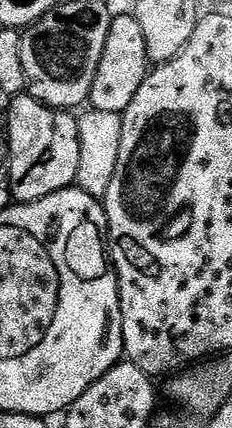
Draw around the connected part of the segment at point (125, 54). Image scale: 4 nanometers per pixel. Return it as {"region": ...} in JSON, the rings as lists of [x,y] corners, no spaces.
{"region":[[[113,16],[110,31],[106,35],[106,47],[102,51],[102,59],[93,77],[87,104],[98,111],[114,111],[122,115],[126,107],[134,103],[134,95],[138,95],[138,87],[142,87],[149,72],[148,53],[142,39],[142,29],[138,27],[135,16]]]}

